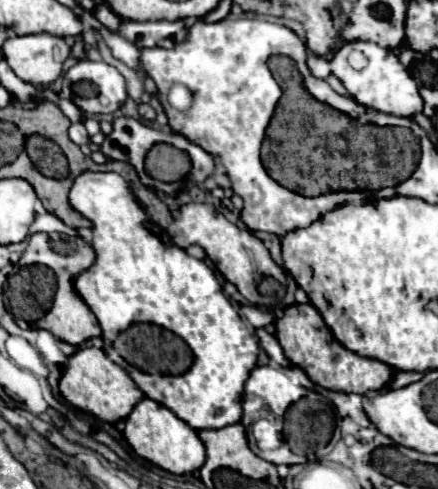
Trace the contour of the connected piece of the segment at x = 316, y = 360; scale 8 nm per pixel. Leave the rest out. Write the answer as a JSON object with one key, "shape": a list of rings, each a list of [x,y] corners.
{"shape":[[[291,305],[285,309],[283,317],[277,319],[277,339],[291,363],[301,367],[307,377],[331,391],[343,393],[359,393],[367,395],[371,391],[381,391],[385,385],[391,383],[393,371],[389,365],[377,359],[361,357],[349,349],[345,349],[333,335],[331,329],[325,325],[323,317],[313,305]]]}

